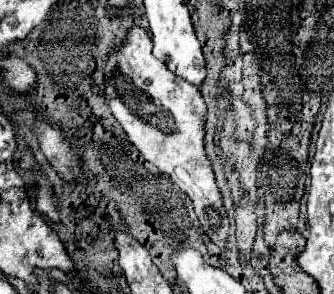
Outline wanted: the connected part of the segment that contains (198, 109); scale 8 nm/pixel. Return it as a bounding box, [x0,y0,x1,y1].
[106,27,230,251]

